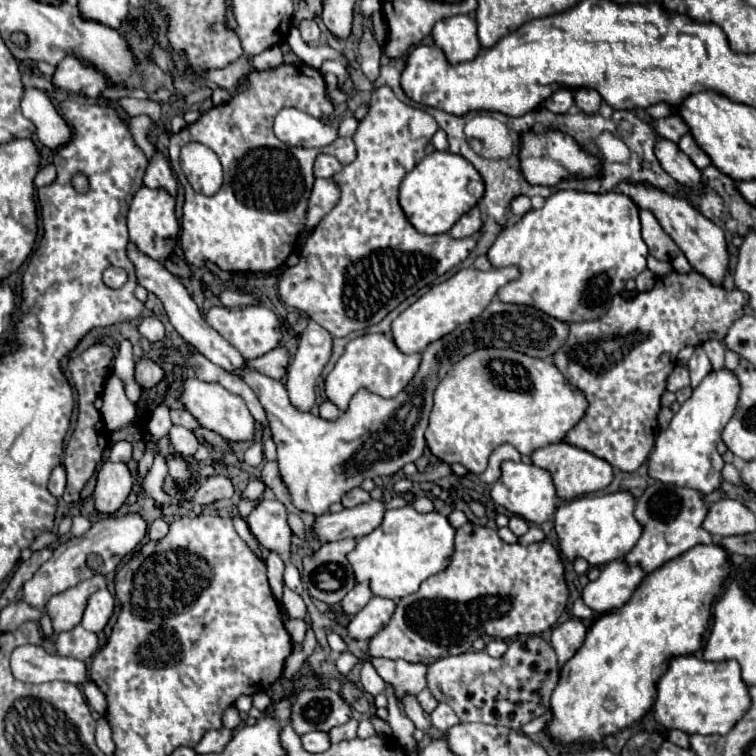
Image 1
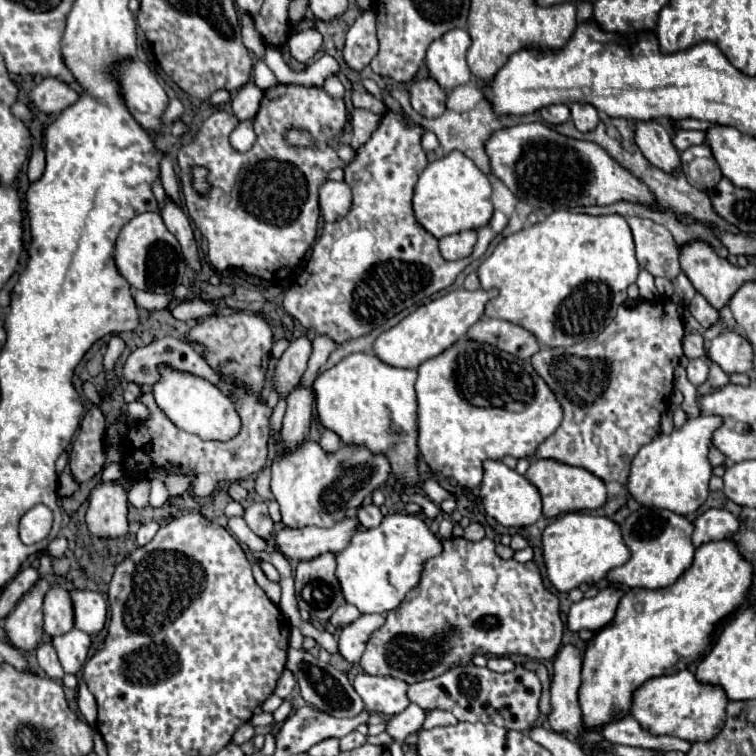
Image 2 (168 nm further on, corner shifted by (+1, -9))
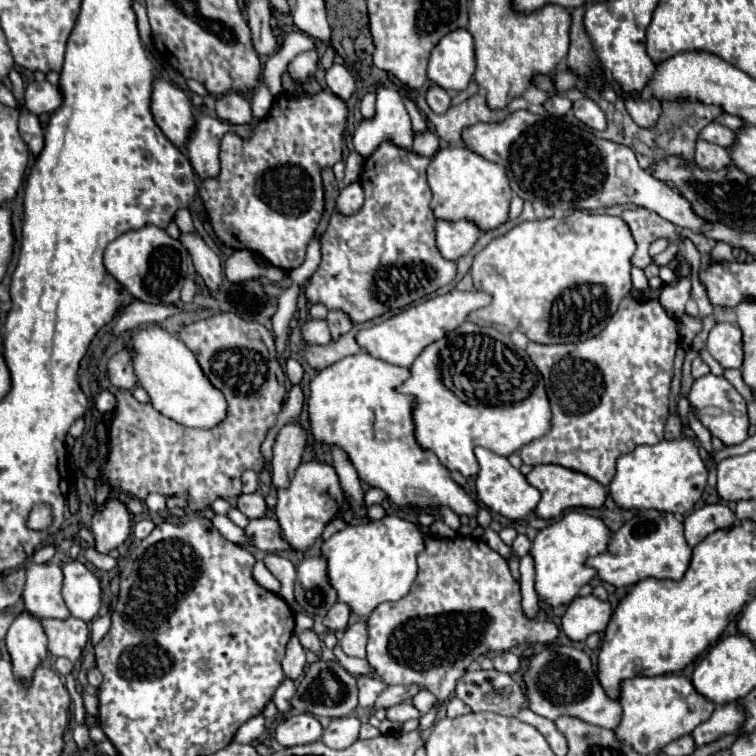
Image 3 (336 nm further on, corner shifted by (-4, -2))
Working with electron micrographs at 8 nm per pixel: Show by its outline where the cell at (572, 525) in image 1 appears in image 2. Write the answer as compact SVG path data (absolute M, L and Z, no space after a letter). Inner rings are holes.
M565 513L549 523L541 537L545 575L551 587L559 593L569 593L581 583L597 583L605 579L607 571L627 563L629 549L623 543L621 527L607 517L589 513Z

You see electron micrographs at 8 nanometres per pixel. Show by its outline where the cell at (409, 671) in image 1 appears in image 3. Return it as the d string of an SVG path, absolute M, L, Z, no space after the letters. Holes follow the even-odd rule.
M358 676L358 690L360 690L360 706L362 708L372 708L376 698L388 688L386 682L382 682L380 678L374 676Z

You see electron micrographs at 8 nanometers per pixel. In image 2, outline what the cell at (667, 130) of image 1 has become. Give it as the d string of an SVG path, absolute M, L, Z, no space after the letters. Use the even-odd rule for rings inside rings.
M679 129L677 135L673 137L673 145L677 147L679 153L683 153L689 145L705 145L705 133L703 131L685 131L685 129Z

